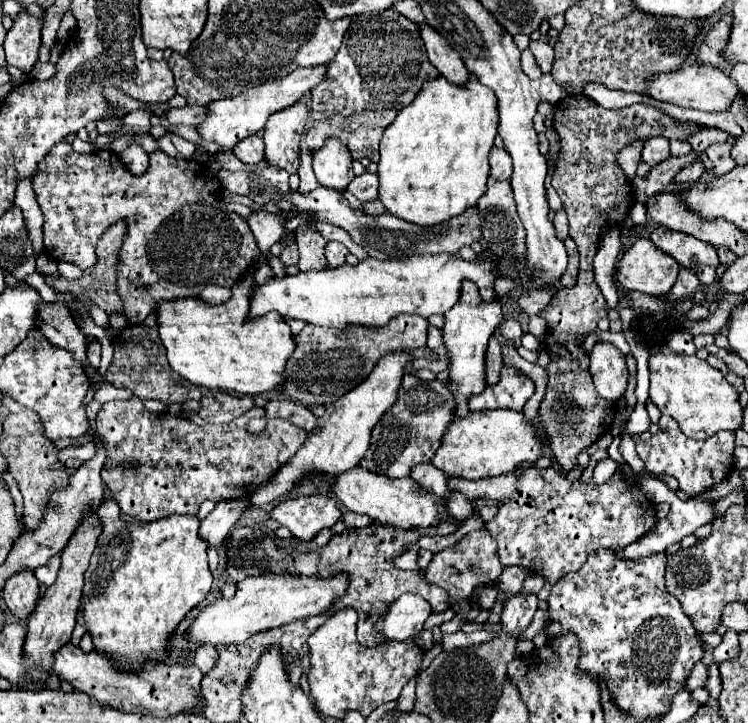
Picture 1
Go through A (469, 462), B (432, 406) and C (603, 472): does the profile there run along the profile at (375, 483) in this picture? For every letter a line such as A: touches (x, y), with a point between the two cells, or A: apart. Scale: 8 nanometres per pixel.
A: apart
B: touches (381, 473)
C: apart

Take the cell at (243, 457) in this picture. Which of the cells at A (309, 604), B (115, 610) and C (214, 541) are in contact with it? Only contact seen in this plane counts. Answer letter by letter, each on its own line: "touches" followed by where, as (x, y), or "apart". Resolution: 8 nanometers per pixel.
A: apart
B: touches (169, 516)
C: touches (233, 499)

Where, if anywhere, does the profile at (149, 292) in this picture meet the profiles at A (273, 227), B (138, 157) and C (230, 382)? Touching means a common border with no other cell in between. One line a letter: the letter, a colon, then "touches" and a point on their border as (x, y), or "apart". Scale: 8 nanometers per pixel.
A: touches (253, 236)
B: touches (128, 169)
C: touches (173, 300)

